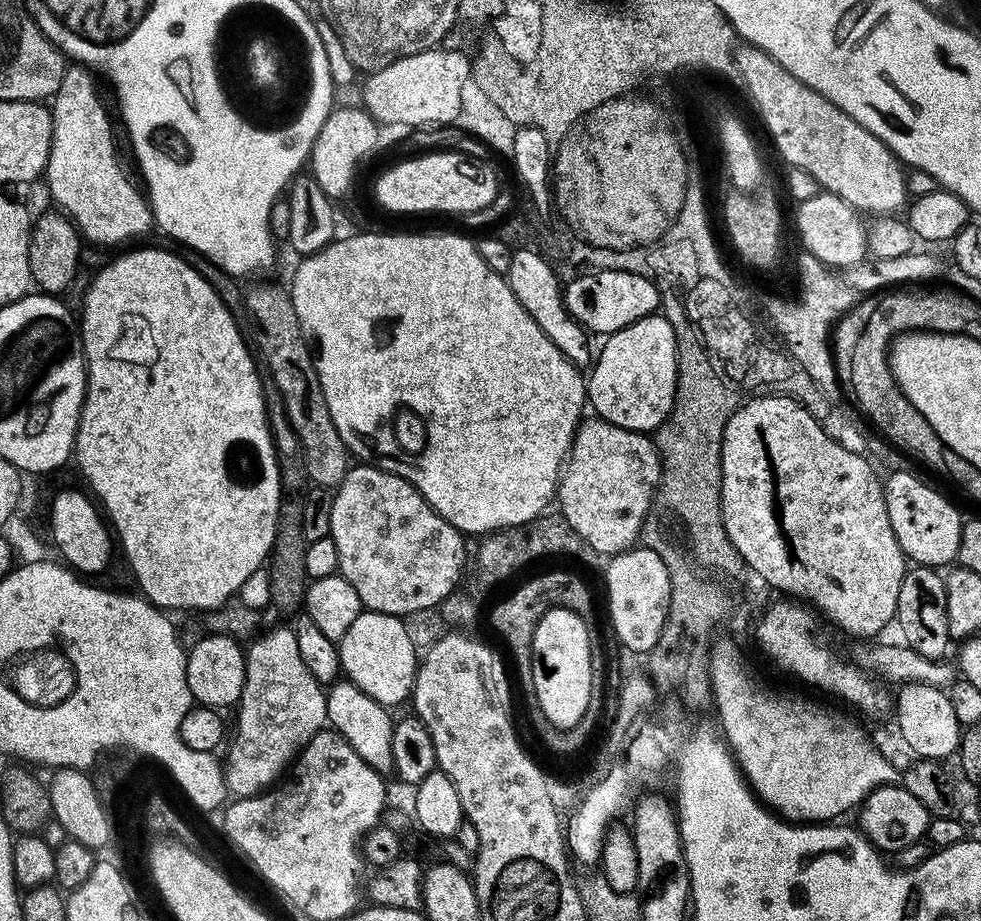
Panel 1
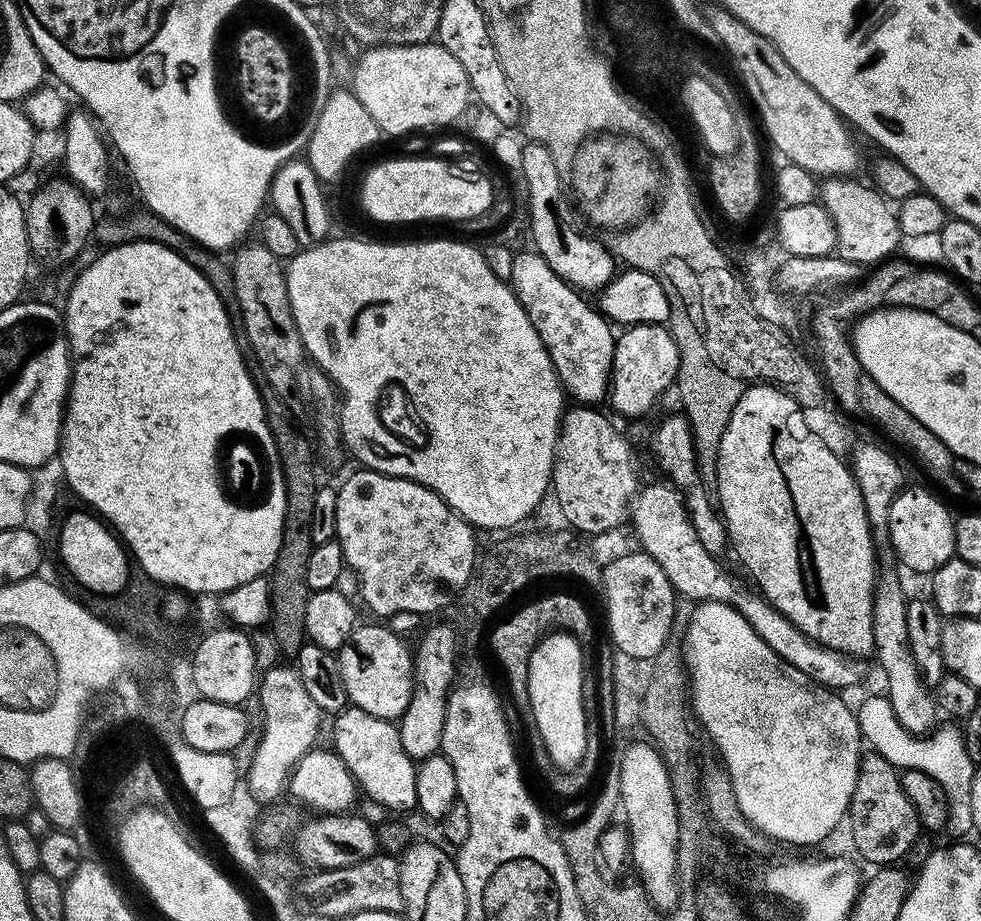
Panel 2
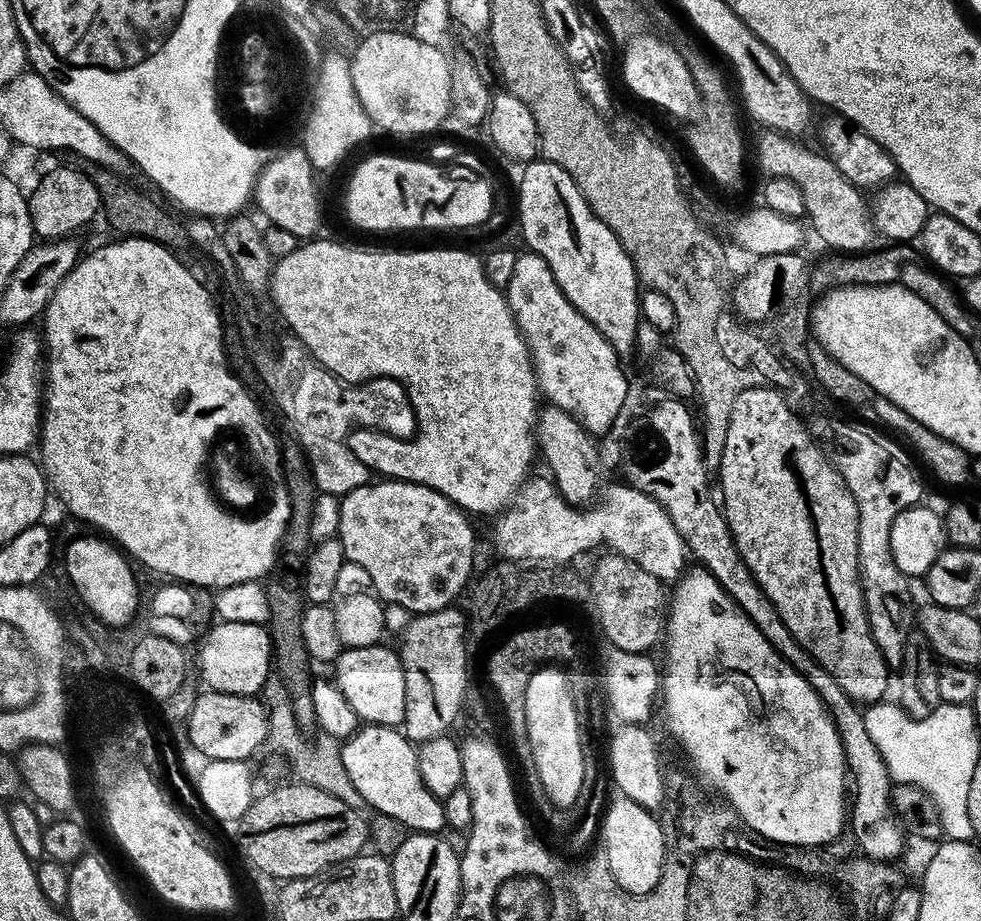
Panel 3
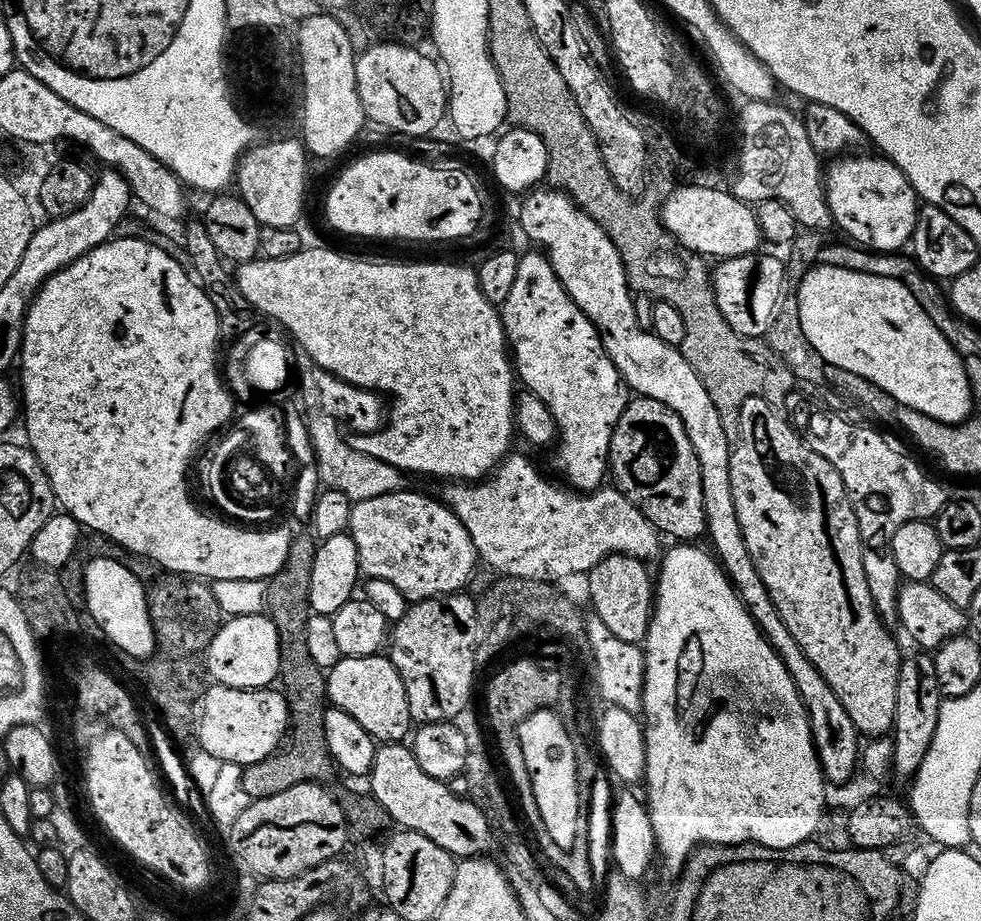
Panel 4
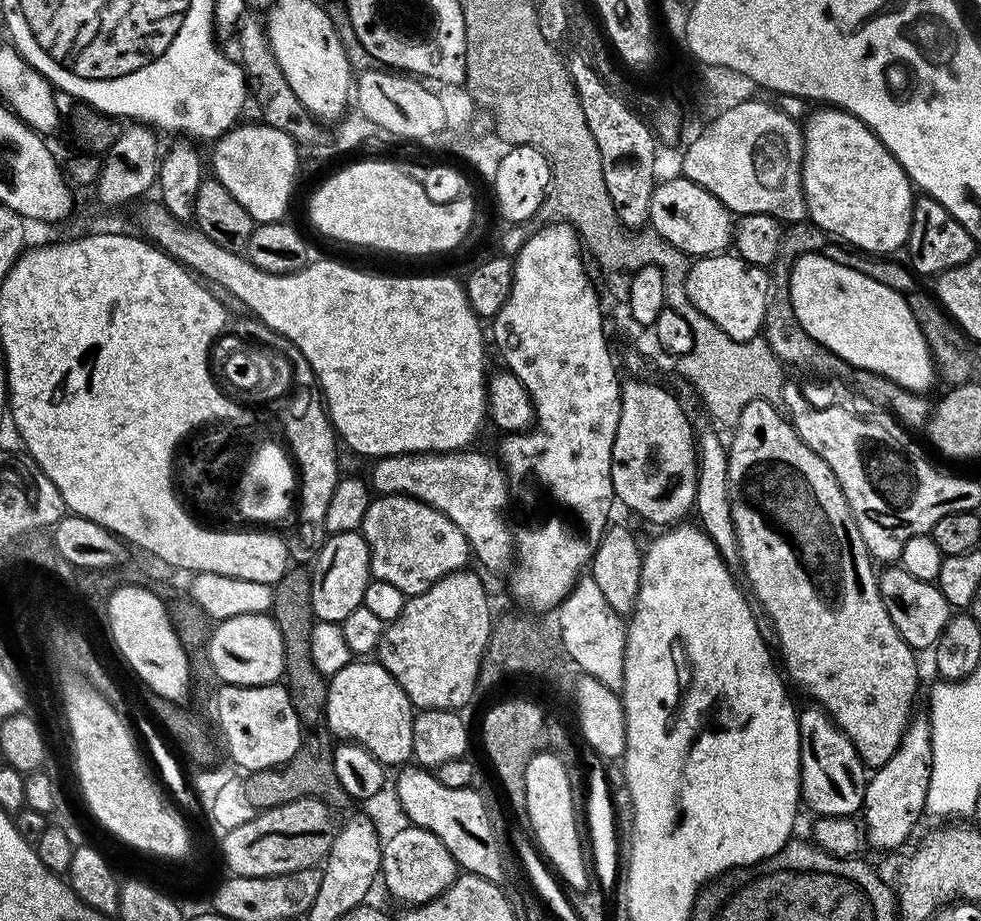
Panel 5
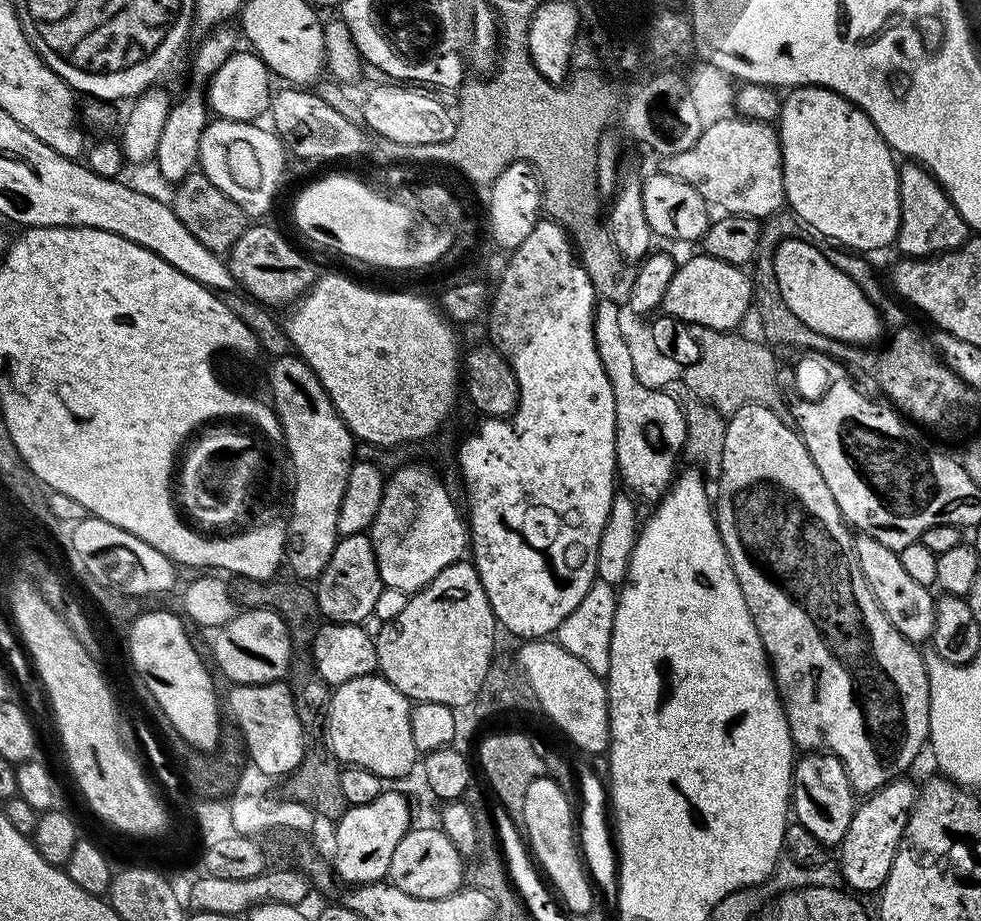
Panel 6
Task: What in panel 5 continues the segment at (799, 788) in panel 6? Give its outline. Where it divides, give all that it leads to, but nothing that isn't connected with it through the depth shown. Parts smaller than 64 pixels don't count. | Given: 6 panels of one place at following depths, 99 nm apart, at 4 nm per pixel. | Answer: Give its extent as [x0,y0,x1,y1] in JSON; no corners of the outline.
[800,704,868,817]

